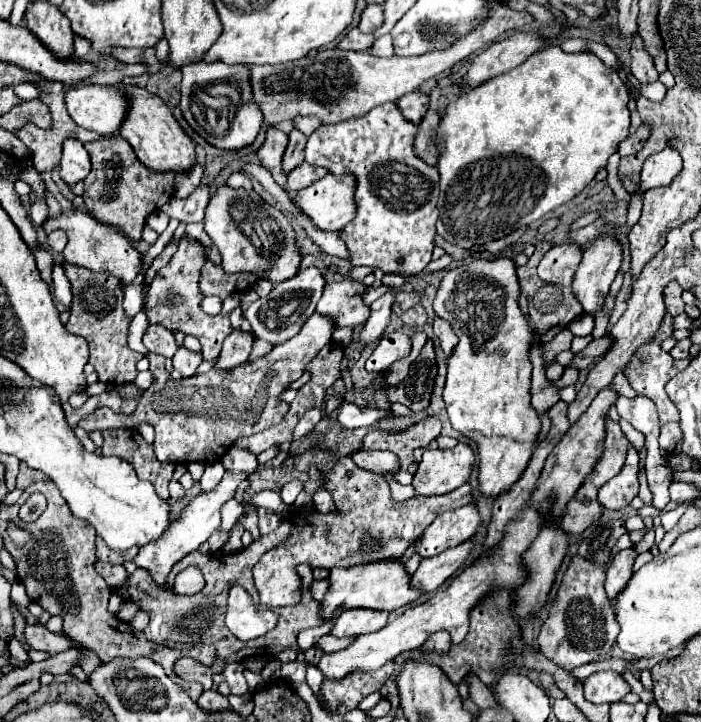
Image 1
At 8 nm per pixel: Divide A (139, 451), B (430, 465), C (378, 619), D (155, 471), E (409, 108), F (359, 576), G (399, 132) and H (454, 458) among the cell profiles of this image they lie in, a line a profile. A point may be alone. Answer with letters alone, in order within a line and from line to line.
A D
B H
C
E
F
G

